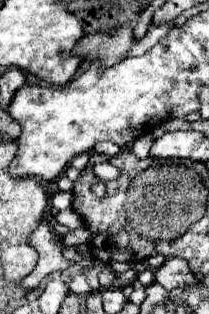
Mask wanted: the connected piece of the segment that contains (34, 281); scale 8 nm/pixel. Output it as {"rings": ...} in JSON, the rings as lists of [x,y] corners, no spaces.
{"rings":[[[44,221],[32,235],[30,235],[30,245],[38,251],[40,259],[34,267],[34,271],[24,277],[20,283],[28,289],[34,289],[40,285],[40,281],[54,271],[64,271],[66,267],[70,267],[68,259],[62,255],[62,247],[60,247],[60,237],[52,231],[52,227]]]}

